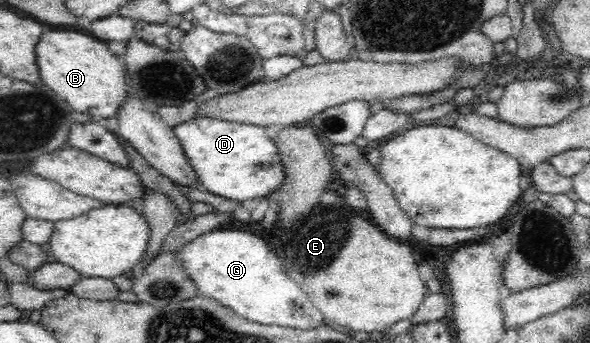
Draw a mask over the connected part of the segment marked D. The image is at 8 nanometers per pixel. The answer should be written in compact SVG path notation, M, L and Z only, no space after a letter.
M195 115L191 119L176 123L172 128L175 138L179 140L184 157L194 169L197 186L222 196L222 198L237 200L252 200L268 193L276 193L276 188L283 181L284 169L280 165L279 152L273 141L266 137L266 128L250 123L230 122L226 119Z

